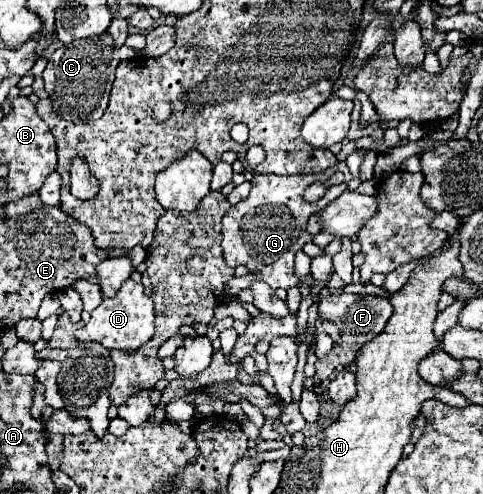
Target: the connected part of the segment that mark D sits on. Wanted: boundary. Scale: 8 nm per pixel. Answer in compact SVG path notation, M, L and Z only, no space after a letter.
M132 279L124 281L116 297L104 299L94 311L90 321L76 331L78 341L96 341L102 343L106 349L122 349L134 351L144 345L154 335L154 303L144 293L142 283L134 283Z

